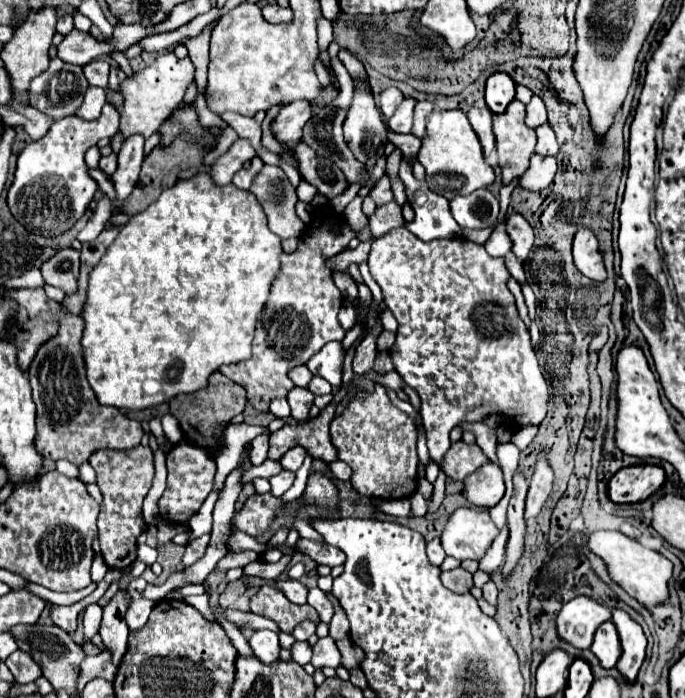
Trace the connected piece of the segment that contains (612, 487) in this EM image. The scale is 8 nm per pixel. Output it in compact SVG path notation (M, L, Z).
M631 465L619 469L607 489L609 499L615 503L639 503L649 499L665 485L665 471L659 465Z

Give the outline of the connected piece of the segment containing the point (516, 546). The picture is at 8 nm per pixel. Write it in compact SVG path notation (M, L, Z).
M517 471L513 477L515 483L515 491L509 503L509 541L507 541L507 555L505 555L505 565L501 569L503 573L503 581L511 575L511 571L517 567L519 559L523 557L525 551L525 497L527 497L527 481L525 477Z

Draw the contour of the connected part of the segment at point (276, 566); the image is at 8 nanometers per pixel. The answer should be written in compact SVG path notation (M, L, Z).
M285 555L281 561L277 563L261 563L261 561L253 561L249 563L243 571L247 575L257 575L257 577L263 577L263 579L277 579L283 571L286 570L289 563L289 555Z

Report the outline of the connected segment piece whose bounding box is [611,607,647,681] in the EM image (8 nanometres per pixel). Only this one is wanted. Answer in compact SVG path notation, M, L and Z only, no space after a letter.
M613 607L613 619L611 619L617 627L619 639L621 639L621 647L623 647L623 655L617 663L617 669L623 673L623 677L627 681L635 681L639 667L645 661L645 647L647 647L647 639L645 633L641 629L639 623L635 623L623 609Z

